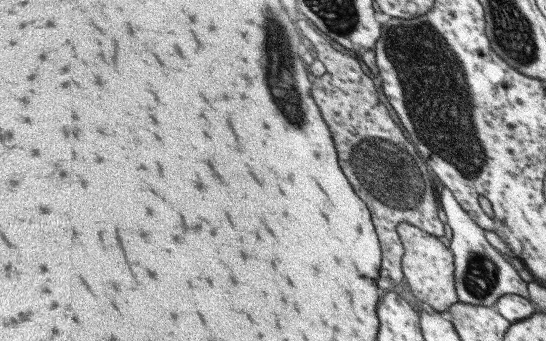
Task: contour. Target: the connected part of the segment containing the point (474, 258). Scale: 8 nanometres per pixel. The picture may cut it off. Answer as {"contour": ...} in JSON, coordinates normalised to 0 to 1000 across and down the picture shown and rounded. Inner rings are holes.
{"contour":[[[817,548],[808,563],[808,595],[813,633],[828,669],[830,692],[821,716],[833,751],[835,839],[842,880],[872,897],[905,900],[925,862],[951,862],[971,877],[969,830],[956,821],[949,792],[896,707],[888,669],[875,663],[844,592],[839,592],[835,572]]]}

